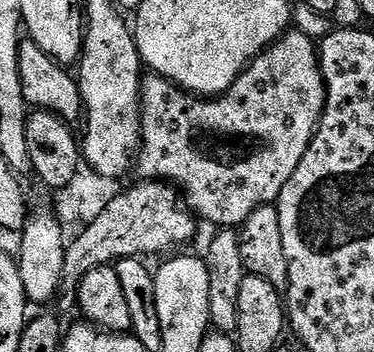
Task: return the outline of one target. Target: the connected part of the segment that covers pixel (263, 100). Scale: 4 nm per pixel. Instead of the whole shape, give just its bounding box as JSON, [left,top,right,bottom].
[138,31,328,227]

